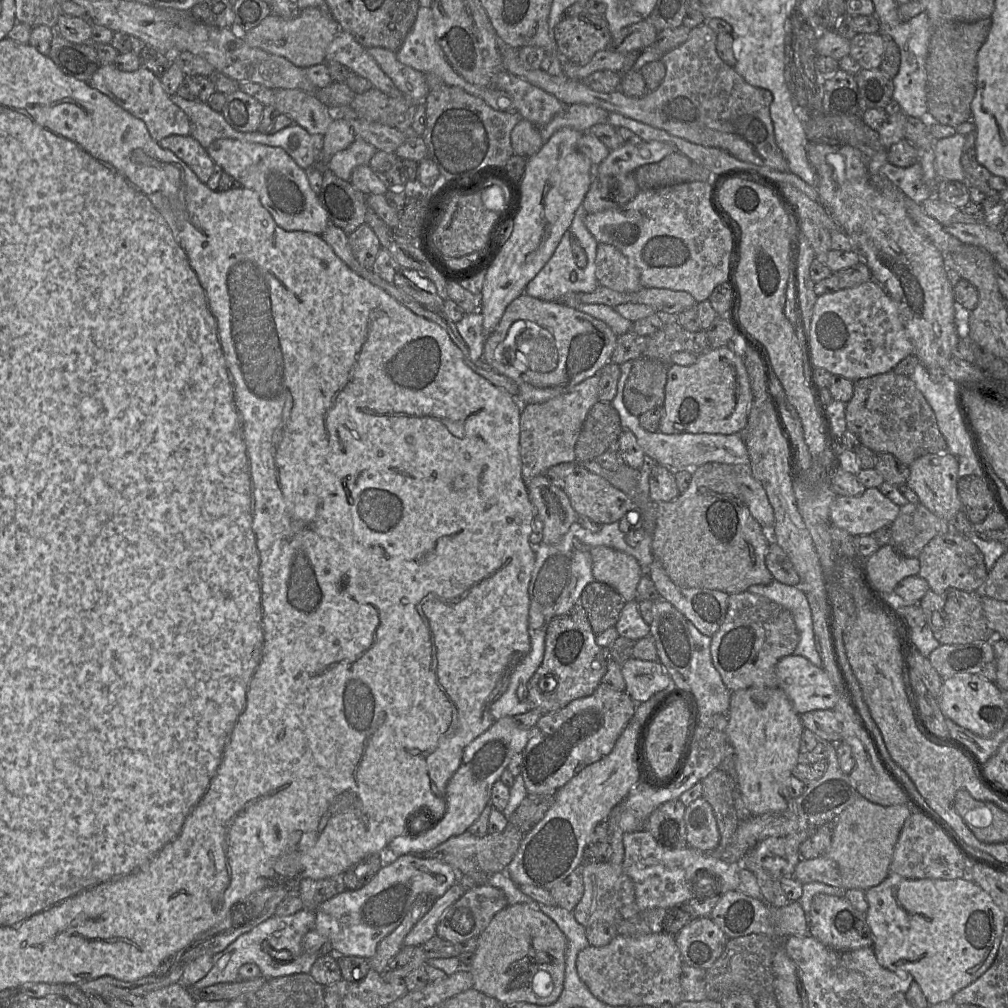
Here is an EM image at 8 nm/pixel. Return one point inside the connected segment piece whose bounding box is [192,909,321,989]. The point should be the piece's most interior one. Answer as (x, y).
(259, 945)

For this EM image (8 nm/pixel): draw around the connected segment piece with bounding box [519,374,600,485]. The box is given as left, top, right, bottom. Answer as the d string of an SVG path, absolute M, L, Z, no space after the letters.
M596 374L577 384L569 392L546 402L522 405L519 449L521 474L525 485L533 477L545 475L552 466L576 462L575 446L579 434L590 409L599 401L599 379L599 374Z

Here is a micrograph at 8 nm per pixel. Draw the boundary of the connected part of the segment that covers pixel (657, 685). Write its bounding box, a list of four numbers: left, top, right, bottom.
[621,658,672,703]

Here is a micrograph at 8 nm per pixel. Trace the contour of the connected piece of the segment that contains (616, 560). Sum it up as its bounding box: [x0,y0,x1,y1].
[573,539,643,602]

